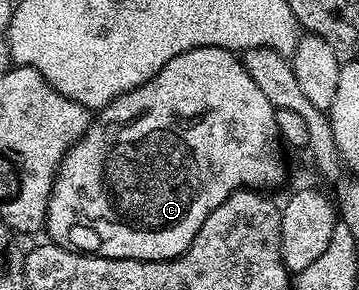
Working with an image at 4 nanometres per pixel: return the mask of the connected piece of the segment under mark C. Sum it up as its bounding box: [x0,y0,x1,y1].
[45,47,286,261]

